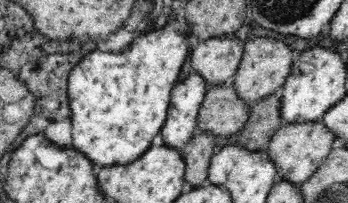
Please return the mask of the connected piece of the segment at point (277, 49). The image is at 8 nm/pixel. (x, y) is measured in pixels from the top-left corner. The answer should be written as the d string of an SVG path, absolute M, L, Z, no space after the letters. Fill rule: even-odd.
M273 38L249 39L244 43L241 62L237 72L230 83L235 89L235 93L245 101L249 107L259 102L261 99L279 93L286 83L286 78L291 72L295 55L287 44Z

